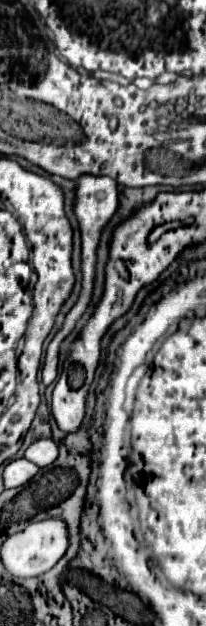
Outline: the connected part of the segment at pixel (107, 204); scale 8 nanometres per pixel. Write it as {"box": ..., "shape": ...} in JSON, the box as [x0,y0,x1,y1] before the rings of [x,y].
{"box":[42,176,120,386],"shape":[[[82,176],[80,178],[80,186],[78,186],[78,200],[76,200],[76,206],[74,206],[74,212],[76,212],[76,218],[80,222],[80,234],[82,234],[82,276],[84,276],[84,282],[82,282],[82,294],[80,294],[80,300],[78,304],[65,316],[65,320],[62,328],[54,335],[50,346],[48,346],[48,352],[46,352],[46,360],[44,360],[44,368],[42,368],[42,384],[48,386],[54,382],[54,378],[58,376],[58,356],[60,356],[60,344],[62,340],[68,336],[75,328],[77,321],[82,316],[90,300],[92,300],[92,292],[94,292],[94,276],[96,276],[96,250],[98,250],[98,244],[100,244],[100,234],[102,230],[106,228],[106,224],[110,222],[110,218],[116,214],[120,202],[118,202],[118,184],[112,180],[112,178],[106,178],[106,176]]]}

